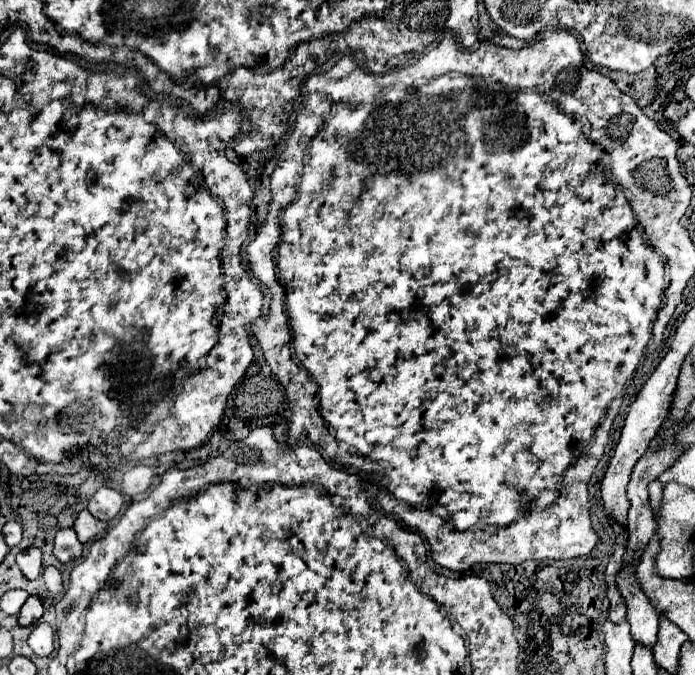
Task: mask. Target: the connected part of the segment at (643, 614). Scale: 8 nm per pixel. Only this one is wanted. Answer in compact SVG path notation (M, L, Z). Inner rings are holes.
M631 558L627 562L627 568L623 568L617 576L617 586L627 602L627 620L631 624L631 636L635 642L641 642L645 646L653 646L657 640L657 628L659 628L659 616L657 608L651 604L647 594L641 590L635 568L639 564L639 558Z

